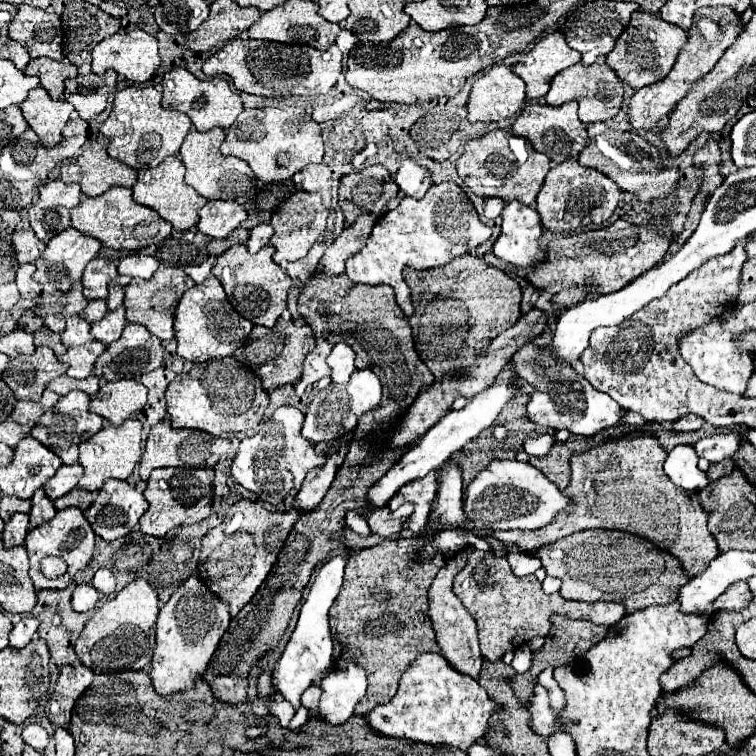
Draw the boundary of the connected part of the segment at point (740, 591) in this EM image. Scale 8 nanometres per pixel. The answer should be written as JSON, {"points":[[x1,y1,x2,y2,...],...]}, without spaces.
{"points":[[735,582,717,600,713,600,711,608,713,608,713,612,721,612,721,610,735,610,737,612,737,610,743,610,745,606,749,606,753,598,755,596,749,590,747,582]]}

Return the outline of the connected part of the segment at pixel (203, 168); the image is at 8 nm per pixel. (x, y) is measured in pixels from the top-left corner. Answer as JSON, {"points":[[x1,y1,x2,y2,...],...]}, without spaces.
{"points":[[215,126,207,132,191,130,185,136,185,142,179,150,179,158,183,160,183,164,187,168,185,182,191,184,197,192,201,192,201,196,207,200,237,200,237,202,245,204,257,192,257,178,253,176,253,170,247,162,243,162,235,156,223,156,219,152,223,138,225,138,225,130,219,126]]}

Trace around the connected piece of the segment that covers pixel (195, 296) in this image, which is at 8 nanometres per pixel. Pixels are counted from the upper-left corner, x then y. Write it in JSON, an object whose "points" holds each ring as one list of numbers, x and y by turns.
{"points":[[209,276,207,282,189,288,177,306,175,312,177,354,193,364,201,364,211,358,233,356,233,352,245,344,247,336,251,334,251,328,253,328,251,320,243,318,229,304,221,282,215,276]]}

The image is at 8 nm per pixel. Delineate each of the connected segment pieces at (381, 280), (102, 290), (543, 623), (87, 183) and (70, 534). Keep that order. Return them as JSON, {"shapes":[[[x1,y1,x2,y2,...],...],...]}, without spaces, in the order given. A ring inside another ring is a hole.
{"shapes":[[[455,182,433,184,421,200,403,196,395,210,389,210,375,222,365,248,347,260,345,274,361,284,389,284,395,290,397,304,407,316,411,316,413,306,409,300,409,288,401,276,403,268,413,266,423,270,445,266,455,256,467,254,487,238,491,238,491,228,477,218,475,206,463,188]],[[95,258,87,264,83,272,83,286,85,296,89,300,93,298,107,298,109,294,109,282,117,276,117,266,107,258]],[[467,548,467,564,453,580,453,592,469,610,477,622,481,654,487,660,499,660,507,650,515,650,527,644,533,636,547,636,551,614,565,614,573,620,591,620,595,624,613,626,625,616,621,602,577,602,565,600,559,592,545,594,541,582,529,574,517,578,507,562,507,556,495,556,493,552]],[[97,136,81,156,61,166,63,182,77,182,87,196,101,196,113,186,131,188,137,182,137,170,107,154,107,138]],[[65,508,65,510,59,510,53,520,41,524,39,528,33,528,33,530,27,534,25,548,27,548,27,552,29,552,29,562,31,562,29,576,31,576,33,584,35,584,35,588,37,588,37,590,41,590,41,588,63,590,63,588,67,588,67,584,73,580,73,576,75,576,79,570,83,570,83,568,89,566,89,562,91,562,91,558,93,558,93,550,95,550,95,532,93,532,93,528,89,526,89,522,85,522,85,516,83,516,81,510,77,510,77,508],[49,554,65,558,65,562,67,562,67,566,69,566,65,576,55,578,55,580,45,580,45,576,43,576,41,570,39,570,39,562,41,562,43,556,49,556]]]}

